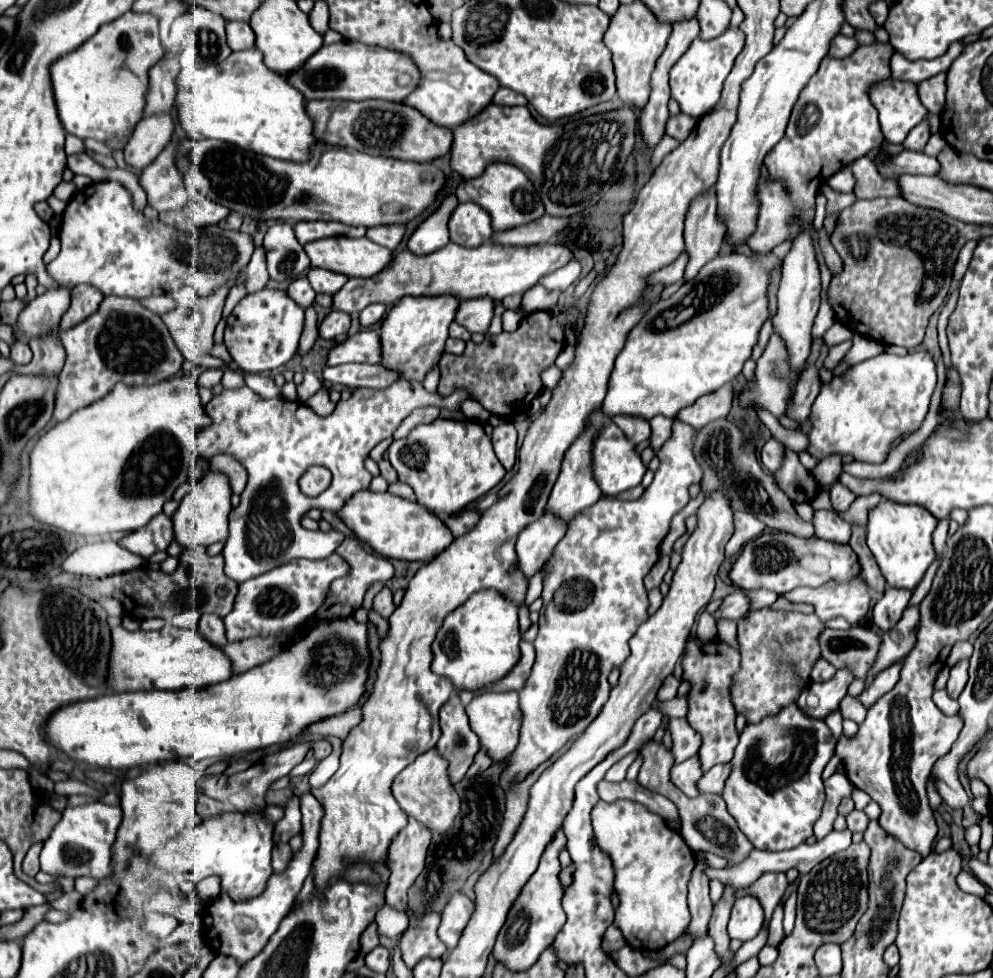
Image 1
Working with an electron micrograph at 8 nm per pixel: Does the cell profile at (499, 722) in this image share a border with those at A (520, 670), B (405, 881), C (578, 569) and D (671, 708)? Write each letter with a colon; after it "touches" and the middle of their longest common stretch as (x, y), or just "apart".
A: touches (495, 691)
B: apart
C: touches (520, 724)
D: apart

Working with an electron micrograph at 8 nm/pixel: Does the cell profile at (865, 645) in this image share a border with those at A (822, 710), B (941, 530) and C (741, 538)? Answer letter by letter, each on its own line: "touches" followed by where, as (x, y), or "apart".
A: touches (849, 669)
B: apart
C: apart

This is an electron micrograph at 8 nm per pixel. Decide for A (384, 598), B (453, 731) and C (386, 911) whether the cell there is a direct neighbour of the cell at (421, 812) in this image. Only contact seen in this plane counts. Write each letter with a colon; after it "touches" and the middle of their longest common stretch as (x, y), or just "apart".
A: apart
B: touches (446, 762)
C: apart

